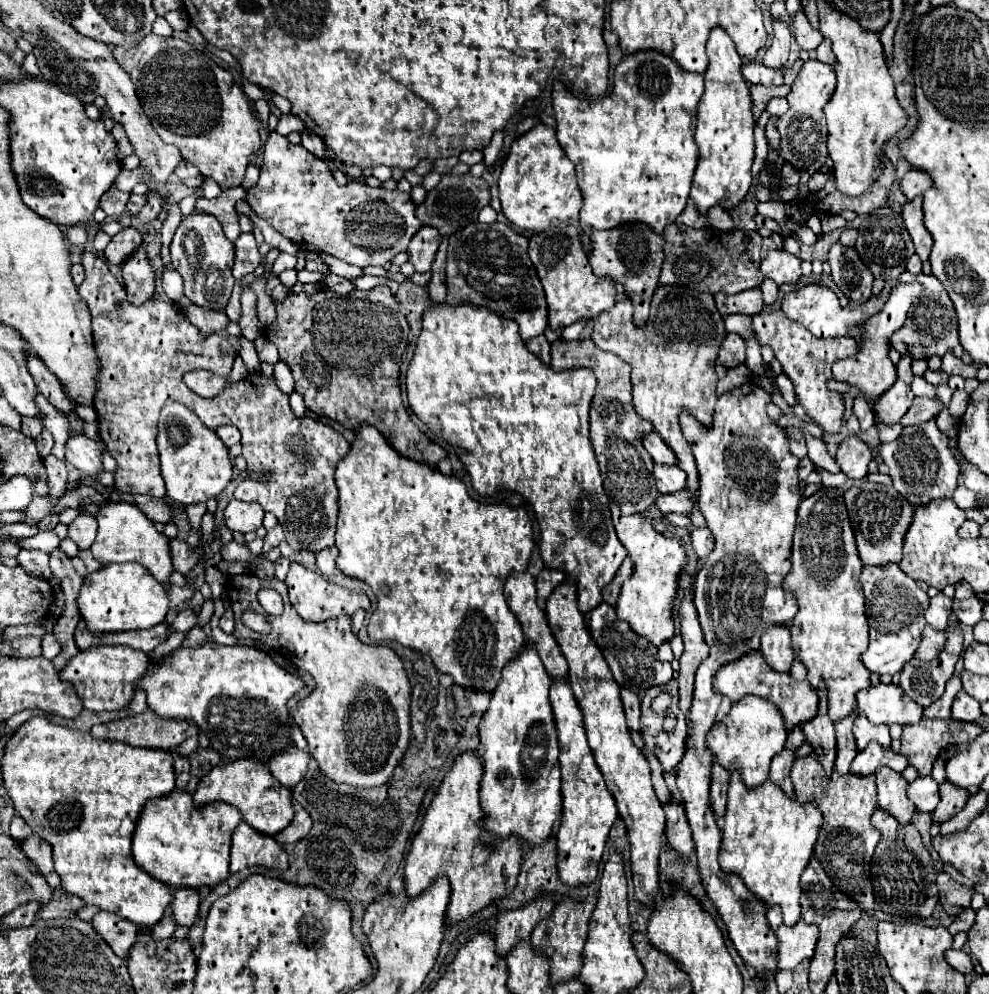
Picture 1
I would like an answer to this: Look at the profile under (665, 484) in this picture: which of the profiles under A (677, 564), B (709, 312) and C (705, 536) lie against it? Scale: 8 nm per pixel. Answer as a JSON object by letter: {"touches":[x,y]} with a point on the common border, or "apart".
{"A":"apart","B":{"touches":[686,474]},"C":"apart"}

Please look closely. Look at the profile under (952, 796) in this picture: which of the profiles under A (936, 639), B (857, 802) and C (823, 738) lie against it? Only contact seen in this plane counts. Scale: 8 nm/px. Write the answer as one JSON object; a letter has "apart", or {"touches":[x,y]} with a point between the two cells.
{"A":"apart","B":"apart","C":"apart"}

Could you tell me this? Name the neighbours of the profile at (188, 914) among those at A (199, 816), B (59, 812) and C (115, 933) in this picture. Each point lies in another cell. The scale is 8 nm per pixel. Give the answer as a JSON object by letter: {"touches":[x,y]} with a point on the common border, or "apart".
{"A":{"touches":[187,887]},"B":{"touches":[171,900]},"C":"apart"}

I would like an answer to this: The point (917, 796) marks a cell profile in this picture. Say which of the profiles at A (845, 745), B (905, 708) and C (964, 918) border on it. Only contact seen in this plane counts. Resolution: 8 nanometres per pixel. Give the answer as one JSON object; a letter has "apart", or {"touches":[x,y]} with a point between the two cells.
{"A":"apart","B":"apart","C":"apart"}

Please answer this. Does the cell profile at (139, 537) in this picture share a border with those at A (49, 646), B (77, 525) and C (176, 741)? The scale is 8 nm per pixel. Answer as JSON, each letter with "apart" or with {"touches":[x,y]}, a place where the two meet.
{"A":"apart","B":{"touches":[96,531]},"C":"apart"}

